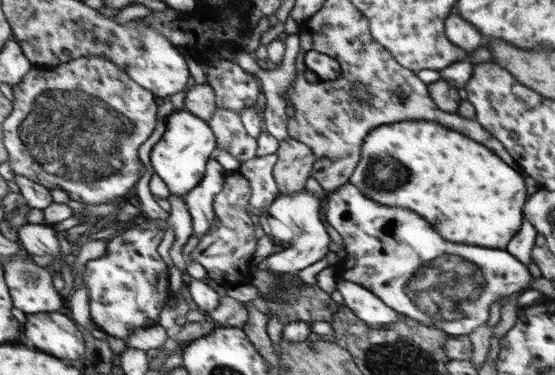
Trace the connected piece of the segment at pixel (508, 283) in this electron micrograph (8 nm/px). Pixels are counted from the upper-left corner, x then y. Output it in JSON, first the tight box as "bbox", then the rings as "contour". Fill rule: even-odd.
{"bbox":[327,182,533,337],"contour":[[[350,182],[327,194],[327,200],[328,223],[339,232],[348,252],[347,258],[335,261],[337,277],[357,281],[399,315],[438,328],[448,337],[469,336],[485,323],[492,302],[533,280],[526,265],[505,249],[447,242],[415,212],[371,201]]]}

